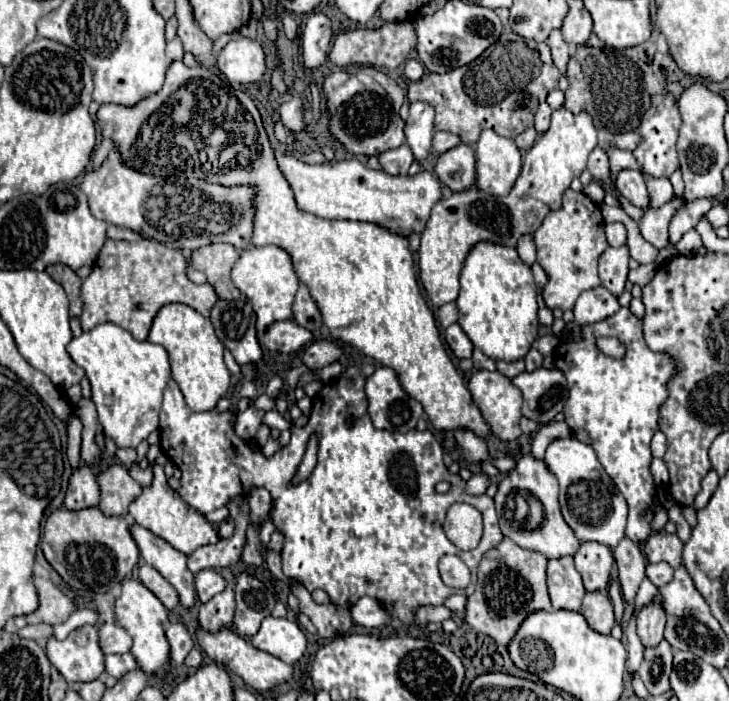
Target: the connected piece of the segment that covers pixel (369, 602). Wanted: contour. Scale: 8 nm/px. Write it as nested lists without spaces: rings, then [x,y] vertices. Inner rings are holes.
[[[362,596],[356,604],[352,604],[352,618],[354,624],[364,628],[380,628],[392,622],[386,610],[380,608],[379,603],[370,596]]]

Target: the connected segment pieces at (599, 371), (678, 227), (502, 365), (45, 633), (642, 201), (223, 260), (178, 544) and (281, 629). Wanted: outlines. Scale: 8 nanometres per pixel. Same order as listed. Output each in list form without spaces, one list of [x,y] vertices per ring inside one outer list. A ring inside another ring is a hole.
[[[620,308],[616,314],[600,322],[582,326],[578,340],[564,338],[554,352],[554,366],[562,370],[568,380],[570,394],[568,394],[568,402],[564,404],[564,416],[568,416],[568,426],[570,426],[572,436],[578,438],[580,442],[586,440],[596,450],[596,456],[600,458],[600,464],[604,466],[606,474],[614,480],[616,488],[624,494],[628,502],[630,512],[628,512],[626,536],[634,542],[644,542],[652,532],[650,522],[654,518],[654,512],[650,508],[654,506],[654,498],[656,498],[656,484],[650,474],[650,462],[652,462],[650,440],[654,432],[658,430],[658,418],[660,418],[658,408],[668,398],[668,382],[672,380],[672,374],[680,370],[680,366],[676,366],[676,362],[672,364],[668,354],[648,350],[644,336],[642,336],[642,320],[636,318],[628,308]],[[602,336],[614,336],[620,342],[624,342],[626,346],[624,358],[612,358],[612,356],[602,354],[596,346],[596,340]]]
[[[700,198],[694,202],[686,202],[686,206],[682,210],[678,210],[670,222],[670,242],[676,244],[690,228],[696,226],[698,218],[704,216],[710,208],[712,208],[712,200],[710,198]]]
[[[522,358],[516,360],[516,362],[504,362],[504,360],[498,360],[498,362],[496,362],[496,368],[498,368],[498,372],[502,372],[504,376],[514,378],[516,374],[520,374],[520,372],[524,370],[524,360],[522,360]]]
[[[36,624],[36,626],[26,626],[26,628],[18,630],[18,634],[24,636],[24,638],[32,638],[32,640],[40,642],[42,638],[48,638],[52,634],[52,630],[54,628],[48,626],[48,624]]]
[[[620,170],[620,174],[616,174],[614,178],[614,184],[618,192],[628,198],[634,206],[648,208],[648,190],[640,170]]]
[[[208,244],[192,252],[192,266],[206,274],[208,284],[220,300],[240,300],[240,290],[230,280],[230,268],[238,260],[238,252],[230,244]]]
[[[154,466],[152,484],[144,486],[142,494],[132,500],[132,504],[128,508],[128,514],[134,518],[134,522],[138,522],[140,526],[152,530],[154,534],[158,534],[160,538],[164,538],[166,542],[170,542],[176,550],[180,550],[184,554],[194,552],[198,546],[216,544],[220,540],[214,526],[202,514],[196,514],[196,510],[192,510],[192,506],[188,506],[176,494],[176,490],[168,486],[168,478],[166,478],[162,466]]]
[[[268,616],[262,620],[260,630],[250,640],[256,648],[284,660],[286,664],[298,662],[306,652],[306,636],[296,622],[288,618]]]

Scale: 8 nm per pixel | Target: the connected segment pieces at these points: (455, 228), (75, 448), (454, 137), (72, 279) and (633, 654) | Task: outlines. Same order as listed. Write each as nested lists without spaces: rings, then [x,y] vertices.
[[[560,106],[552,112],[552,124],[548,132],[540,134],[534,146],[526,152],[520,178],[508,196],[494,196],[478,188],[468,188],[436,202],[436,206],[432,206],[428,226],[420,234],[418,250],[420,282],[430,302],[438,308],[458,298],[458,276],[468,250],[476,242],[492,240],[496,244],[514,248],[518,236],[524,232],[534,232],[550,210],[560,208],[562,194],[570,186],[570,180],[582,174],[588,154],[596,146],[598,134],[590,114],[584,110],[580,114],[572,114]]]
[[[68,420],[68,460],[72,468],[78,468],[80,464],[80,432],[82,422],[80,420]]]
[[[434,132],[434,140],[432,140],[432,150],[442,154],[454,146],[458,146],[462,142],[462,138],[458,134],[452,132]]]
[[[52,264],[46,268],[46,272],[58,282],[62,284],[62,288],[66,290],[68,294],[68,300],[70,300],[70,316],[78,318],[80,312],[82,312],[82,300],[80,300],[80,286],[82,286],[82,280],[76,276],[76,272],[64,264]]]
[[[634,618],[628,624],[626,640],[628,640],[628,644],[626,644],[626,650],[628,650],[628,672],[634,672],[638,668],[638,664],[640,664],[640,660],[642,660],[642,650],[644,650],[642,642],[640,642],[640,638],[636,634],[636,620]]]

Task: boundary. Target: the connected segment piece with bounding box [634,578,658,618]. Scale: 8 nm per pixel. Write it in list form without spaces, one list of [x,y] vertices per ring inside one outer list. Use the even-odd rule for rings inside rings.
[[[644,578],[642,580],[642,584],[640,584],[640,590],[638,590],[638,594],[636,594],[636,606],[634,606],[634,618],[636,618],[636,614],[638,614],[638,610],[644,606],[644,604],[648,604],[648,600],[656,594],[656,586],[652,584],[652,582],[648,582],[648,578]]]

